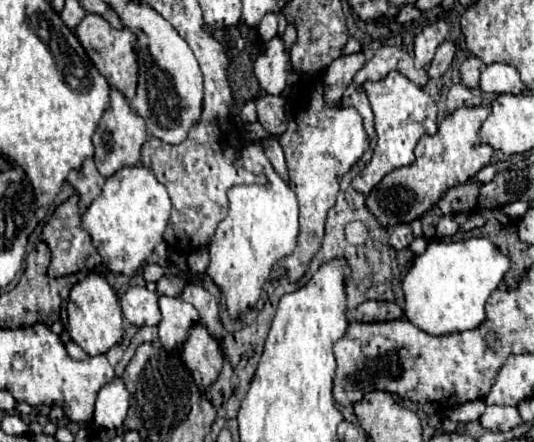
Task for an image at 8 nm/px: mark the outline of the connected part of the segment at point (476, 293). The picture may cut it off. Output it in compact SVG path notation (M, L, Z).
M472 237L458 243L430 243L428 249L416 257L412 269L402 281L406 305L404 315L406 319L416 325L418 329L430 333L430 335L450 335L460 333L466 329L476 329L484 321L484 305L490 293L498 287L506 271L510 269L510 259L498 251L496 245L492 245L486 237Z

